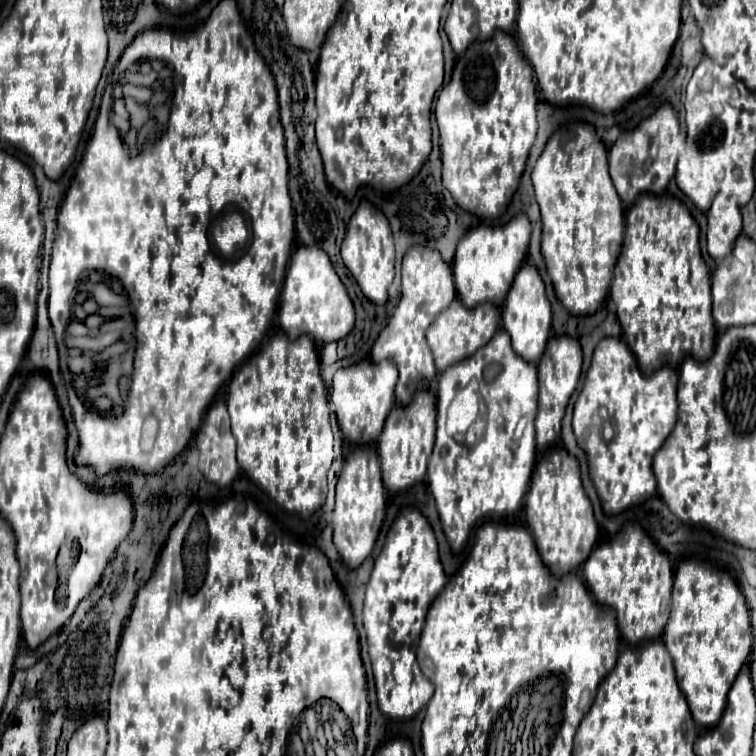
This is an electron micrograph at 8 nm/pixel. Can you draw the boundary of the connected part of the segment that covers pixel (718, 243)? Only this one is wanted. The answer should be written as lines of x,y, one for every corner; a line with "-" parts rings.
714,198
708,210
708,254
720,260
732,254
734,242
742,234
740,206
730,204
726,198

